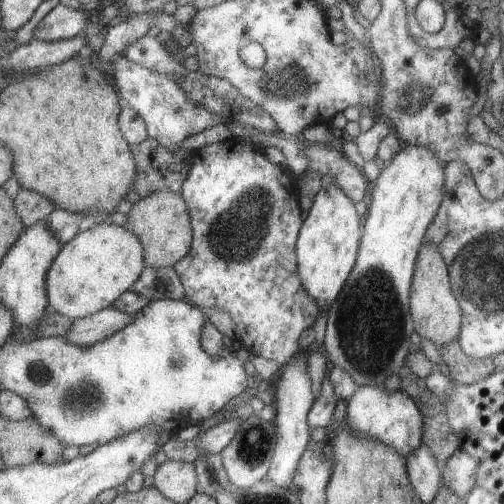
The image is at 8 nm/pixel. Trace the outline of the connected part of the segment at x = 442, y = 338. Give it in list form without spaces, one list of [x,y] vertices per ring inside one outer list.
[[[425,240],[418,251],[418,256],[415,262],[414,274],[410,287],[410,314],[412,315],[413,323],[415,324],[415,332],[419,334],[422,339],[426,338],[433,342],[438,349],[440,349],[442,345],[445,345],[446,342],[457,339],[462,318],[460,305],[451,289],[451,280],[447,267],[447,262],[443,259],[439,248],[435,244],[426,243]]]

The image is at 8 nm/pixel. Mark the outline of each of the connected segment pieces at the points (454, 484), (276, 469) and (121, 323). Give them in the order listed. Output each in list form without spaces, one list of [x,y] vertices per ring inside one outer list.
[[[458,447],[441,466],[444,484],[459,497],[467,494],[477,485],[477,460]]]
[[[300,347],[300,350],[282,365],[271,386],[271,391],[275,395],[273,404],[276,408],[276,416],[274,418],[276,419],[277,443],[265,478],[283,489],[289,489],[293,482],[294,471],[297,469],[298,461],[308,441],[311,439],[308,431],[311,428],[309,427],[307,416],[315,401],[315,397],[314,392],[312,392],[312,381],[308,374],[307,352],[309,351],[302,350]]]
[[[110,305],[89,317],[77,319],[65,337],[80,346],[90,346],[112,337],[132,321],[133,315]]]

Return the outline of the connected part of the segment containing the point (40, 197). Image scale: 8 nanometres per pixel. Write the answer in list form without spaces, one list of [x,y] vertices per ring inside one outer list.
[[[22,188],[16,200],[18,212],[28,227],[47,219],[57,208],[57,204],[37,190]]]

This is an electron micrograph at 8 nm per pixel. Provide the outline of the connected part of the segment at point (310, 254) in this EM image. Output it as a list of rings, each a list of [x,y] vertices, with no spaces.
[[[333,182],[328,188],[321,188],[319,192],[312,197],[313,203],[309,208],[308,216],[303,221],[297,238],[297,267],[301,283],[310,293],[311,297],[318,303],[322,311],[328,311],[331,302],[340,294],[344,283],[351,270],[356,264],[360,239],[362,238],[363,219],[358,215],[355,202],[342,190],[336,182]]]

